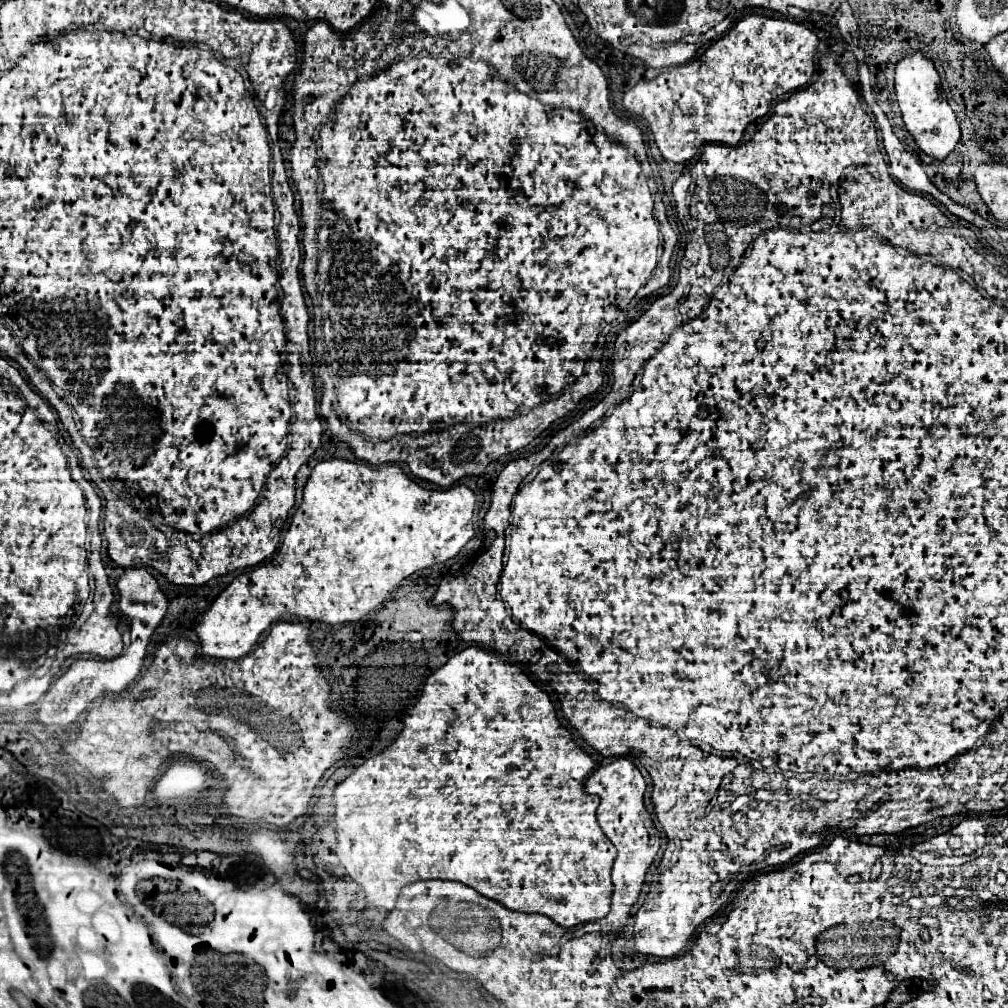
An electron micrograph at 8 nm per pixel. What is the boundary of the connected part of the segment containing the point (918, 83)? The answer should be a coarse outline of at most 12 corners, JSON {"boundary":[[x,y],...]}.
{"boundary":[[933,61],[895,69],[897,103],[919,149],[937,161],[961,135]]}

